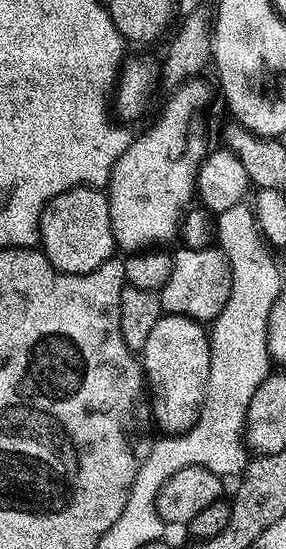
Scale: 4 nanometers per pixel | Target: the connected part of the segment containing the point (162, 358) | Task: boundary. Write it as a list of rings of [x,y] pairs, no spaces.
[[[161,314],[158,325],[154,325],[150,338],[142,352],[142,366],[146,386],[150,392],[152,405],[152,417],[157,428],[161,427],[164,435],[181,435],[189,431],[198,421],[200,416],[200,404],[204,401],[206,385],[210,377],[210,345],[209,332],[203,322],[195,319],[187,319],[185,315]]]

